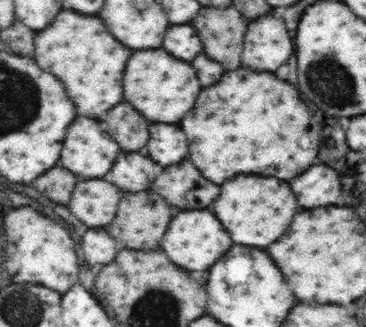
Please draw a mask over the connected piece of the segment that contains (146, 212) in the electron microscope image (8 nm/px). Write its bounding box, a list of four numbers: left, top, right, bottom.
[107,192,171,250]

